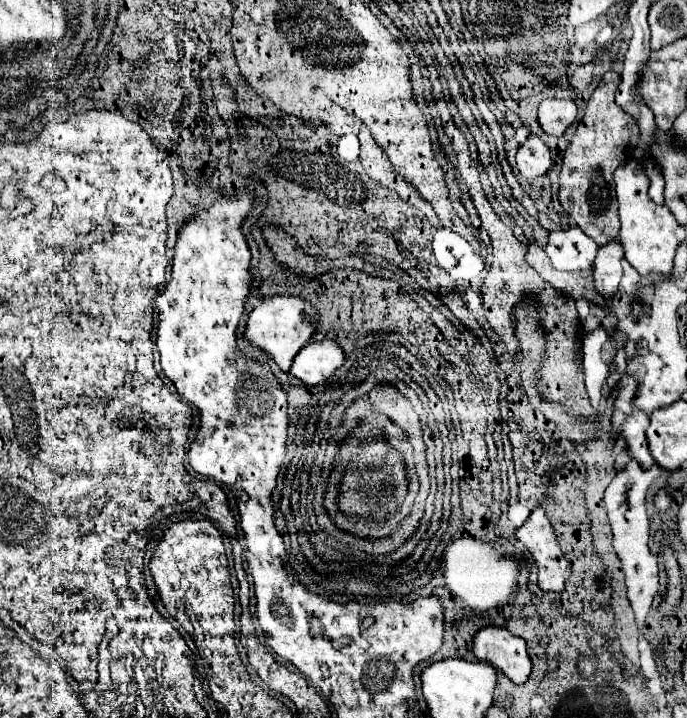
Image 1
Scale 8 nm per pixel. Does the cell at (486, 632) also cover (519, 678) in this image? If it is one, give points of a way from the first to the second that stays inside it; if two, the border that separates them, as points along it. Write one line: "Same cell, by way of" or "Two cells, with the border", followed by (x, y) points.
Same cell, by way of (508, 655)

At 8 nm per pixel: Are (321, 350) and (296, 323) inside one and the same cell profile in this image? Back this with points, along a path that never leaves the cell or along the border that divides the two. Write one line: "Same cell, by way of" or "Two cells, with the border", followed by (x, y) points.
Two cells, with the border (288, 372), (291, 370), (291, 365), (299, 351), (315, 339)

